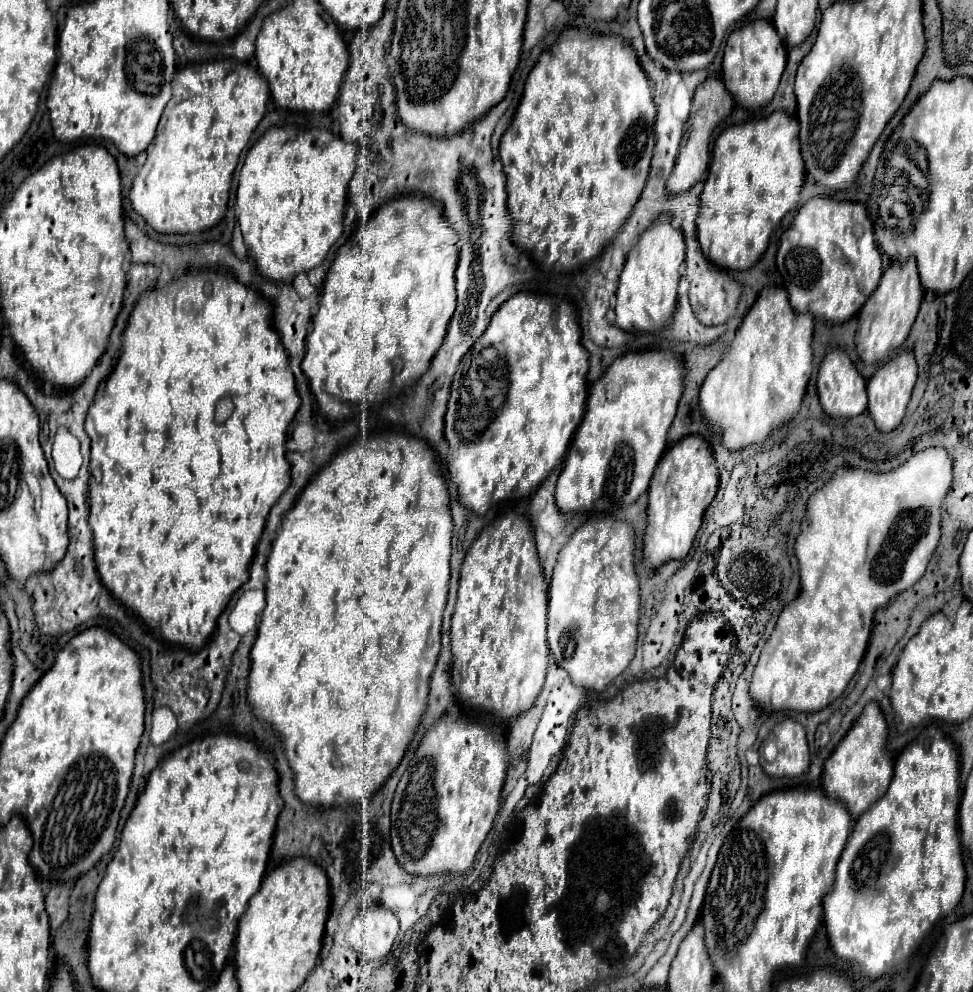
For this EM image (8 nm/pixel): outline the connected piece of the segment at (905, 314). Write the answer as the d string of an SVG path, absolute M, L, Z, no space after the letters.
M908 258L906 262L892 262L884 270L878 288L872 292L872 296L866 300L866 304L858 314L858 330L856 330L858 356L866 364L872 364L888 356L892 350L900 348L916 320L920 302L922 302L922 284L918 278L916 260Z

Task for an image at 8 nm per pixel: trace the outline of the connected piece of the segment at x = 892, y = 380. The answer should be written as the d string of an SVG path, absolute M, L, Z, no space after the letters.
M910 350L900 352L890 362L880 366L874 372L874 376L867 381L867 410L880 432L890 432L902 422L914 384L916 384L916 360L914 360L914 354Z

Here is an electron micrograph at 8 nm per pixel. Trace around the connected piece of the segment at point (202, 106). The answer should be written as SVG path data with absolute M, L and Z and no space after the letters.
M238 60L194 62L178 70L172 80L172 98L164 108L158 134L148 150L146 164L132 182L132 208L160 234L200 232L218 224L226 212L232 174L240 152L246 148L254 128L266 112L270 88L256 68Z

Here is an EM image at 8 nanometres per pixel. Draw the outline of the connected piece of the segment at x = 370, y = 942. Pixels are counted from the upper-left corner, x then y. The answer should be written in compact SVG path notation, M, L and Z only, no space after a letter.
M372 904L364 906L352 920L350 940L352 946L366 960L382 960L396 938L398 918L392 910Z

